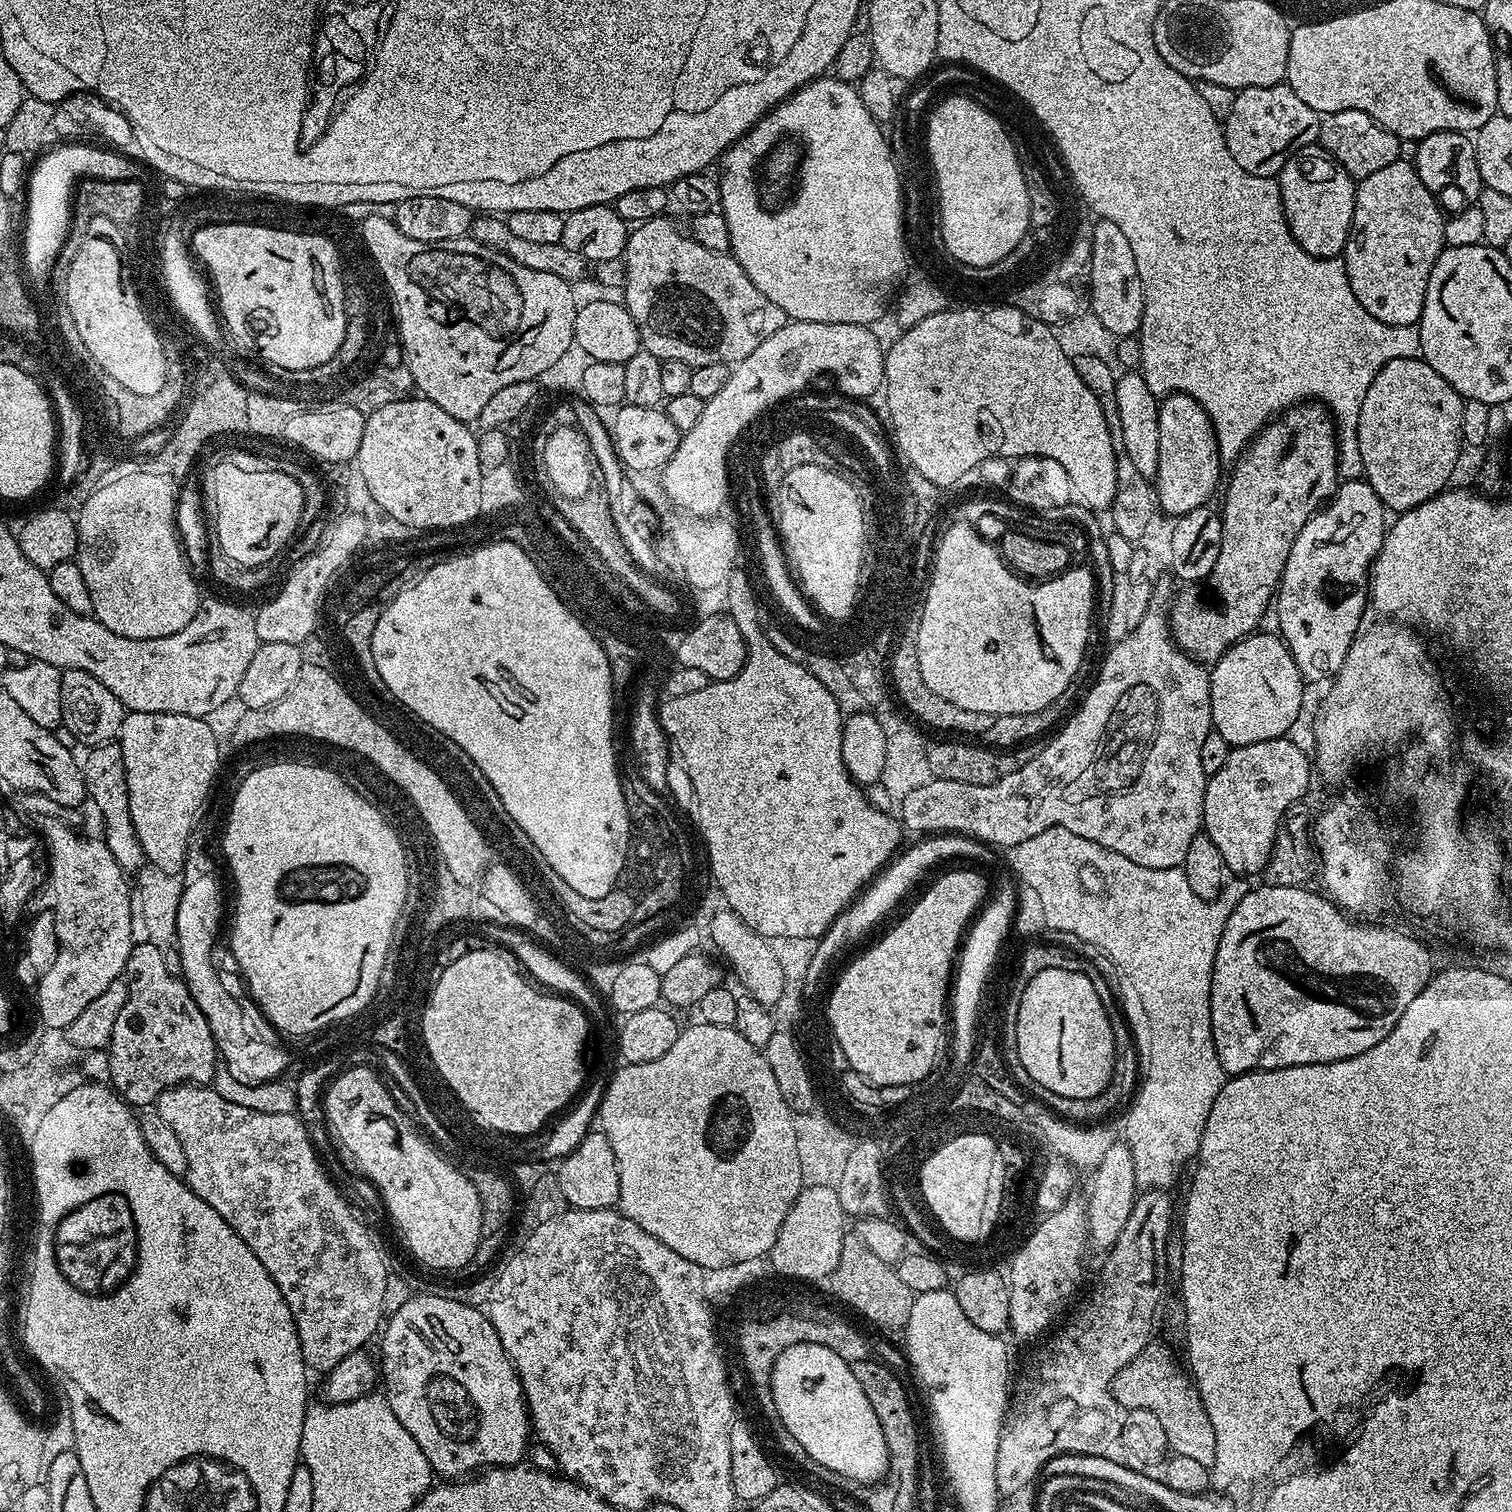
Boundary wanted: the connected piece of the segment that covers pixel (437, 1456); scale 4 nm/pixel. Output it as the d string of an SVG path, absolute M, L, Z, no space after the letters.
M412 1294L396 1312L387 1317L379 1340L378 1372L382 1377L382 1388L384 1384L382 1395L387 1400L390 1410L394 1410L394 1418L398 1418L398 1422L402 1422L402 1426L406 1426L406 1430L410 1430L414 1442L418 1442L418 1446L422 1446L422 1454L426 1454L433 1473L437 1477L464 1478L477 1470L487 1470L493 1466L516 1466L523 1461L520 1459L523 1458L524 1451L528 1448L528 1436L530 1440L528 1403L524 1400L524 1387L520 1385L520 1375L516 1373L516 1368L510 1362L506 1350L502 1350L502 1342L498 1342L498 1334L494 1330L494 1326L479 1307L438 1298L431 1294L425 1294L425 1296Z

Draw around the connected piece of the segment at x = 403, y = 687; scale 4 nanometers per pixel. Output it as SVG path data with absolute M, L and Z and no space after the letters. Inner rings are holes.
M485 542L481 548L473 552L461 551L455 560L446 561L445 568L434 568L432 576L426 576L424 584L415 581L414 591L403 592L394 608L384 615L384 620L377 627L377 637L372 643L375 664L380 664L380 672L384 672L384 680L392 684L392 692L404 699L404 704L416 708L424 715L424 720L437 723L442 735L450 738L470 752L475 761L485 768L488 776L492 776L492 784L500 788L500 796L504 796L504 804L508 804L508 812L528 828L528 836L532 836L540 848L544 848L544 856L552 860L554 874L562 878L562 882L582 894L586 898L599 898L607 892L608 885L615 876L613 867L616 860L624 852L624 807L618 806L618 786L616 775L612 773L612 760L618 755L618 749L612 745L614 733L614 697L612 687L612 671L614 664L608 661L609 653L600 645L596 633L587 623L576 617L577 613L560 596L551 589L546 578L536 575L514 550L506 550L501 545Z

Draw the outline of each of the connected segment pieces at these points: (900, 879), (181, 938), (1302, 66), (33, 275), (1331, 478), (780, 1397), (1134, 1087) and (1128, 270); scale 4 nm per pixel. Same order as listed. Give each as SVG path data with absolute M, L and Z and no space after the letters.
M928 834L917 840L920 840L917 844L910 845L908 849L905 847L899 855L889 860L876 875L876 879L865 887L864 891L844 909L842 914L838 914L838 918L834 918L834 922L820 937L819 952L814 953L817 977L822 978L827 974L832 959L839 952L846 951L855 940L862 939L879 920L886 919L895 910L896 903L919 882L923 872L930 871L935 864L940 864L943 860L981 860L982 863L988 864L994 855L989 845L973 840L971 836Z
M200 879L192 883L192 888L184 888L182 902L178 902L178 926L176 927L176 949L180 952L180 971L182 979L188 985L190 994L202 1010L214 1034L214 1042L219 1059L238 1078L238 1082L247 1084L264 1084L267 1080L281 1079L284 1067L290 1064L290 1056L280 1056L279 1050L266 1047L263 1042L248 1040L244 1033L244 1024L240 1021L240 1008L228 1000L228 992L220 988L216 972L208 964L208 944L221 931L220 911L224 908L222 884L213 884L211 879Z
M1394 12L1394 18L1386 18L1386 26L1378 26L1378 34L1346 34L1346 36L1330 36L1330 40L1306 40L1306 36L1298 36L1298 48L1290 48L1288 55L1288 74L1286 83L1292 87L1294 94L1306 102L1315 112L1327 114L1338 110L1362 110L1362 114L1370 114L1374 122L1378 122L1386 130L1390 130L1401 140L1414 139L1422 141L1435 132L1462 132L1465 134L1475 134L1480 127L1497 115L1498 112L1498 86L1496 85L1496 53L1474 54L1474 52L1460 52L1448 46L1438 46L1438 40L1424 34L1418 30L1418 24L1404 24L1402 22L1402 12Z
M64 142L52 150L47 149L29 171L26 185L26 197L28 196L28 212L26 214L26 230L24 232L24 268L28 280L40 280L40 284L46 284L52 278L56 270L56 260L63 253L63 248L72 219L74 216L74 197L77 183L83 179L112 181L112 155L115 149L91 144L88 142Z
M1305 402L1281 412L1265 424L1264 429L1231 465L1232 477L1229 478L1228 489L1224 492L1224 508L1219 509L1222 546L1218 550L1218 562L1214 562L1214 570L1202 582L1202 586L1185 587L1188 589L1173 599L1170 609L1172 638L1193 660L1215 662L1243 636L1251 636L1261 627L1260 619L1273 603L1280 575L1286 566L1286 558L1290 558L1290 546L1294 546L1294 538L1298 538L1302 526L1306 526L1313 512L1338 487L1337 451L1336 425L1327 407Z
M790 1344L778 1354L771 1372L773 1406L786 1430L799 1441L806 1450L813 1465L821 1464L848 1480L861 1480L867 1486L885 1479L888 1471L888 1452L882 1427L870 1401L855 1376L853 1365L838 1358L834 1350L817 1344Z
M1032 944L1028 949L1019 953L1020 965L1014 972L1014 978L1021 983L1029 983L1034 974L1042 974L1042 970L1051 968L1069 968L1075 972L1084 972L1090 982L1094 982L1094 990L1098 990L1098 998L1102 998L1102 1006L1106 1010L1106 1018L1112 1027L1114 1042L1116 1043L1116 1061L1112 1067L1110 1082L1094 1098L1088 1098L1088 1106L1084 1106L1084 1113L1079 1119L1084 1122L1100 1120L1111 1112L1123 1113L1133 1103L1138 1091L1138 1073L1140 1070L1140 1054L1136 1051L1136 1037L1132 1034L1132 1027L1128 1025L1128 1017L1124 1014L1121 1001L1118 999L1118 992L1115 987L1108 985L1108 980L1088 960L1083 960L1076 952L1063 948L1060 944Z
M1097 219L1095 226L1091 227L1091 266L1092 283L1090 285L1090 312L1091 315L1106 326L1106 330L1112 332L1113 337L1135 337L1140 331L1142 322L1142 310L1144 309L1144 291L1142 290L1142 278L1138 278L1138 262L1134 259L1134 250L1130 242L1123 236L1122 230L1114 222L1105 219Z

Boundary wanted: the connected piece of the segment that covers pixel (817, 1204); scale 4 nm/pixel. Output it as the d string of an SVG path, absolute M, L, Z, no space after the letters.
M830 1186L803 1187L794 1202L794 1206L786 1214L782 1226L776 1235L776 1241L770 1253L772 1268L777 1277L787 1278L797 1282L823 1281L838 1266L838 1258L842 1254L842 1246L846 1239L844 1233L844 1220L846 1213L842 1210L842 1202L838 1202L835 1188Z

